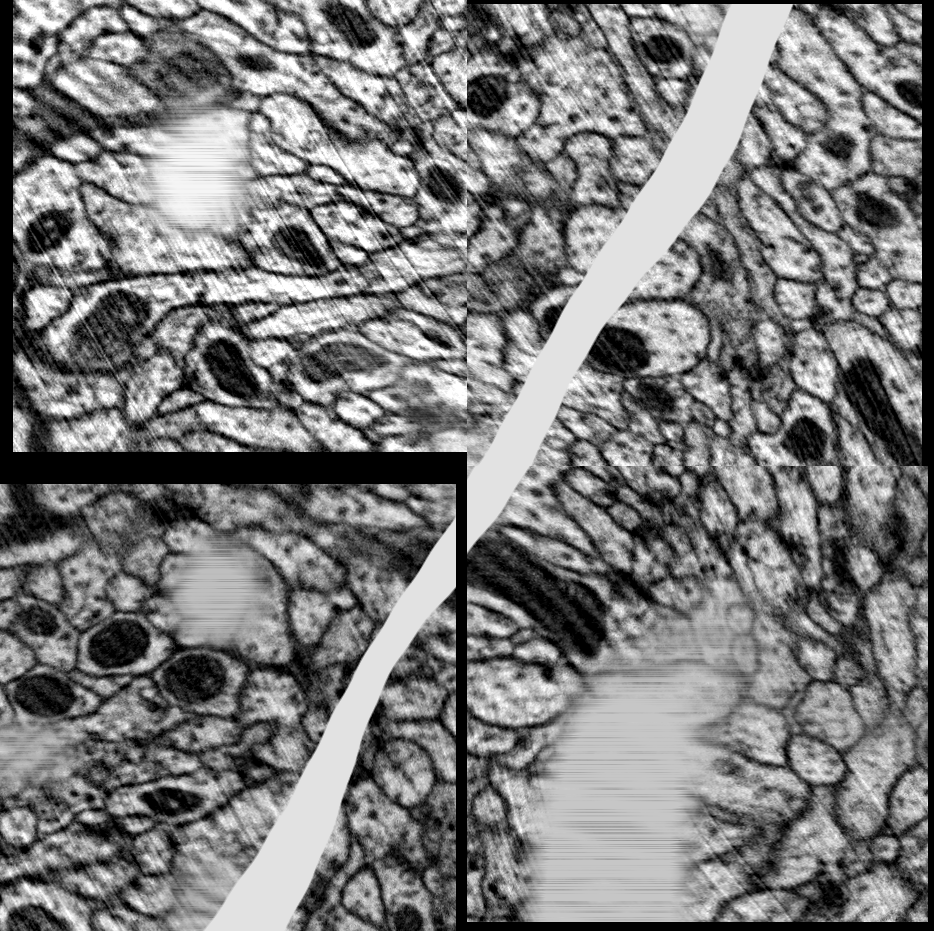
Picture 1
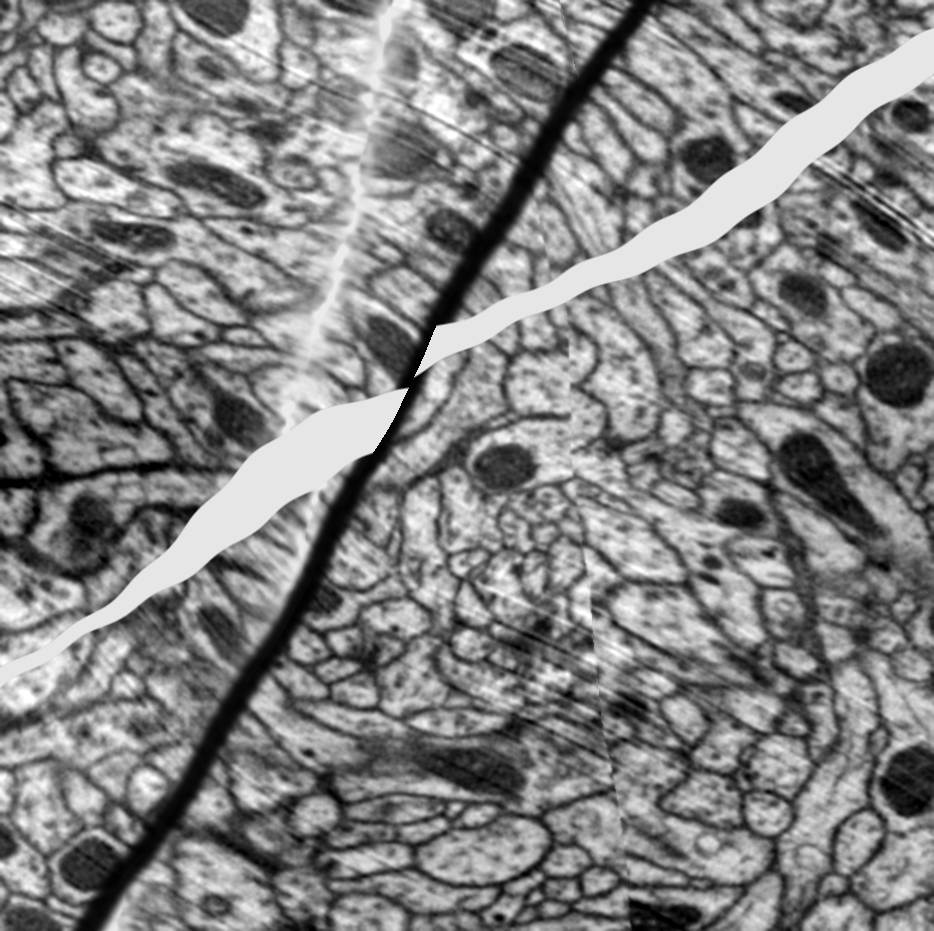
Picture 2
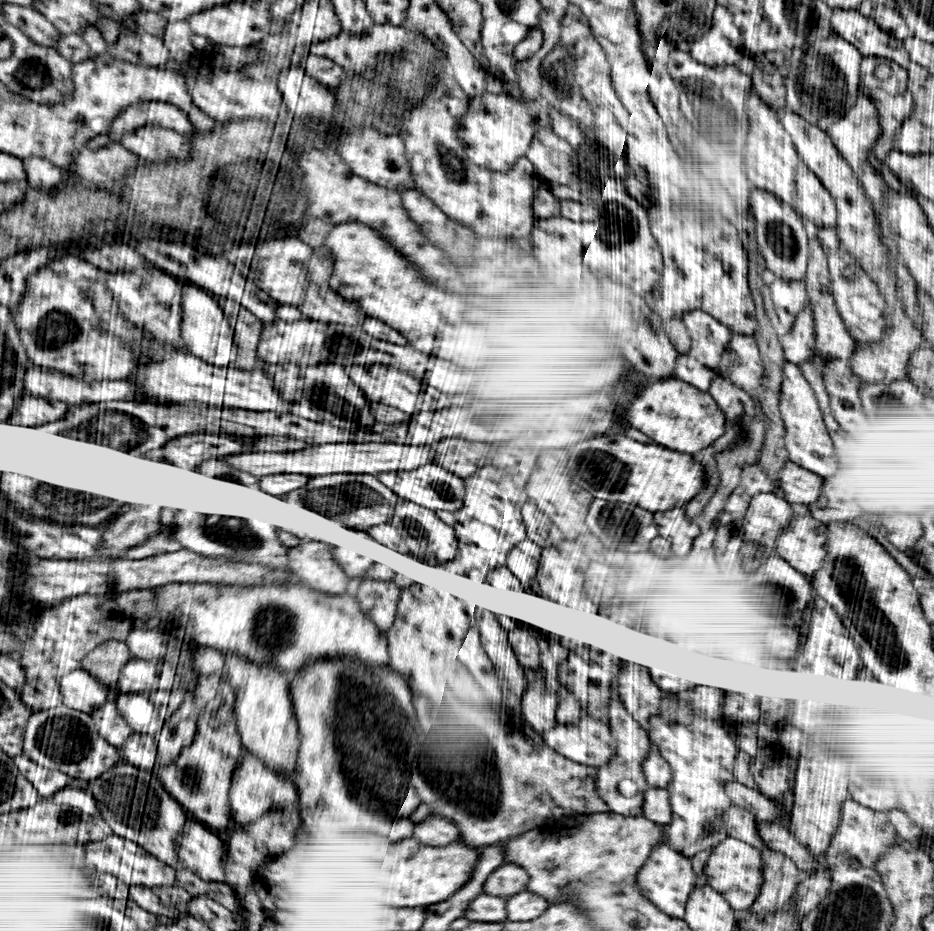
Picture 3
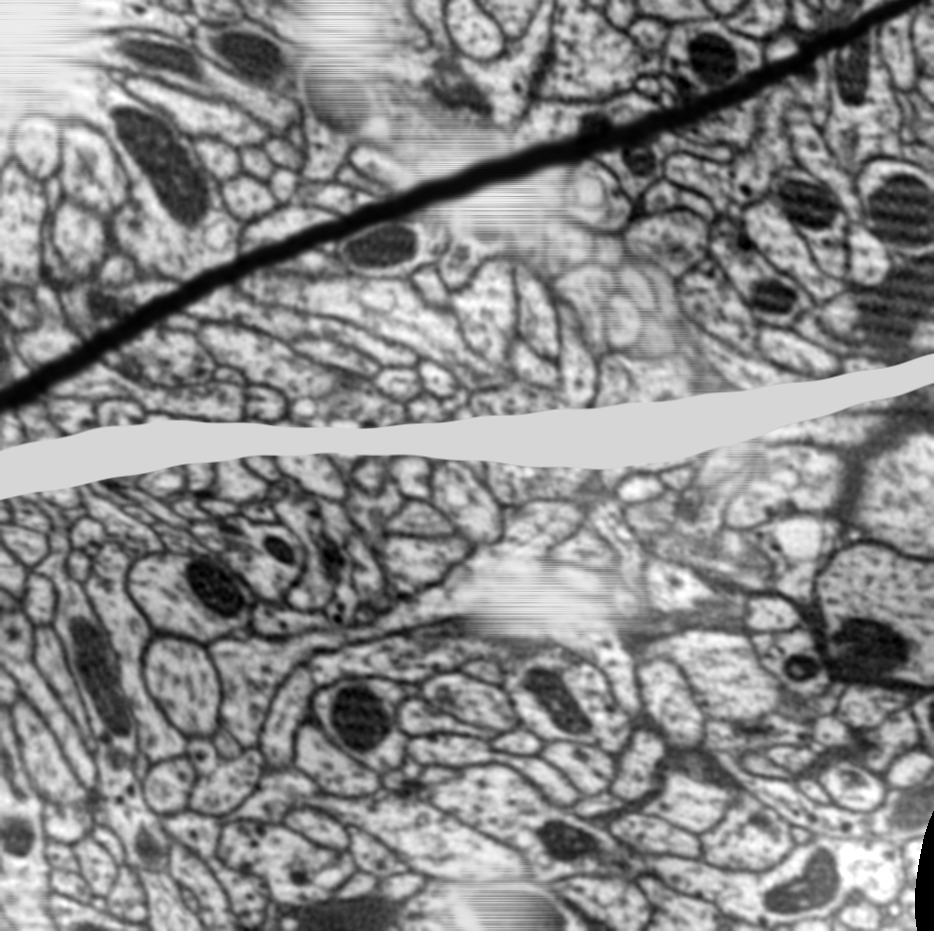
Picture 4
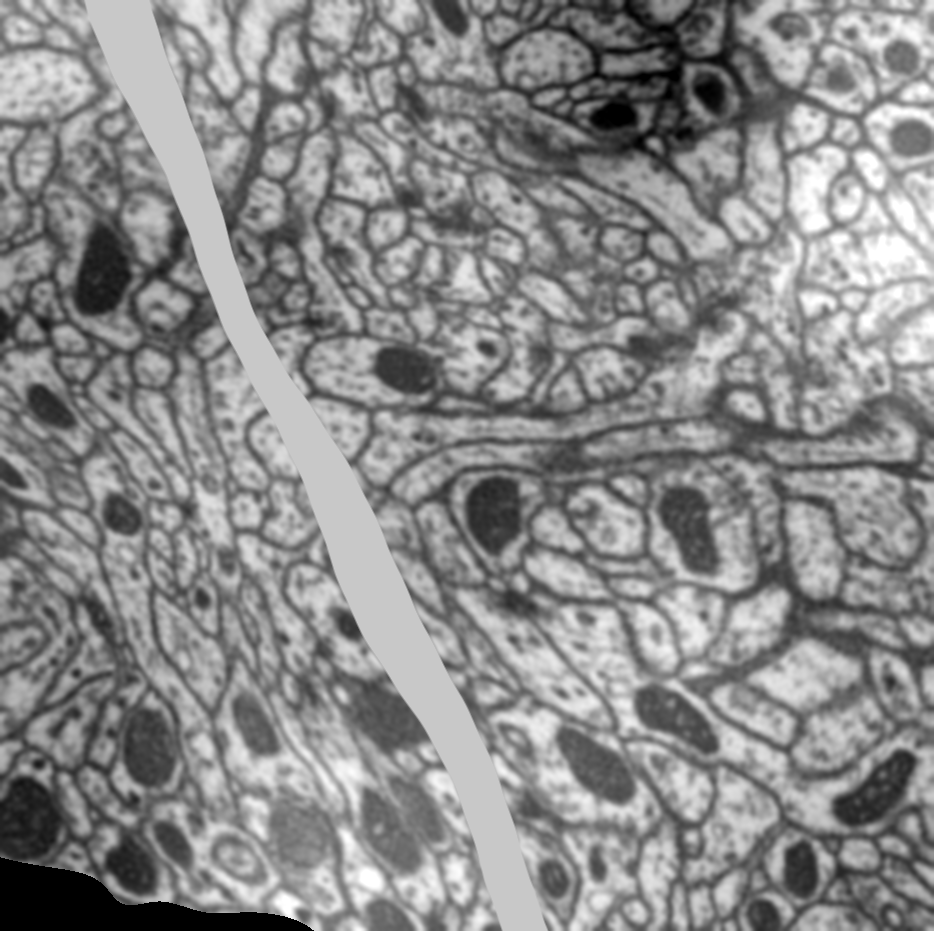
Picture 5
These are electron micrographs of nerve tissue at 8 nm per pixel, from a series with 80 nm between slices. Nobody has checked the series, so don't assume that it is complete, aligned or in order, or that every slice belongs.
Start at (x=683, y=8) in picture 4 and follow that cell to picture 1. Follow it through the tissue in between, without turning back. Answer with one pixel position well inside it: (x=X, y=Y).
(x=155, y=897)

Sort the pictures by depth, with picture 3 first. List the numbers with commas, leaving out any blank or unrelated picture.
3, 1, 2, 5, 4

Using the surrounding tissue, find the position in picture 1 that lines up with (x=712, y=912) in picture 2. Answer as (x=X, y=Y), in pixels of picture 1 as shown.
(x=728, y=849)

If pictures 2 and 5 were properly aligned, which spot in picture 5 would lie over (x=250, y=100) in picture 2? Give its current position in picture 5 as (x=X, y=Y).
(x=537, y=841)

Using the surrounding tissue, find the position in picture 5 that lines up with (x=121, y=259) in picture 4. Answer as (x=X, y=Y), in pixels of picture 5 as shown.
(x=413, y=61)

